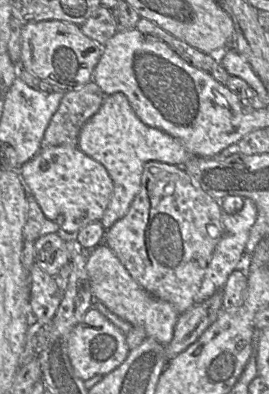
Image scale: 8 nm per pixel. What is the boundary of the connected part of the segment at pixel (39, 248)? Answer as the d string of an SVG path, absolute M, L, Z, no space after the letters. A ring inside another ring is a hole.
M49 233L35 241L35 263L50 276L57 275L69 263L65 233Z

